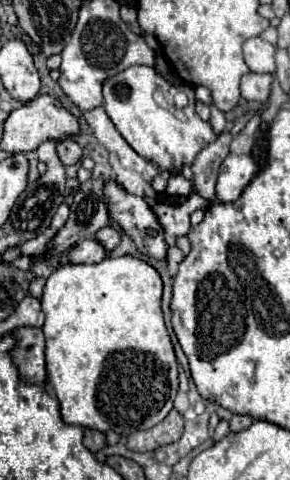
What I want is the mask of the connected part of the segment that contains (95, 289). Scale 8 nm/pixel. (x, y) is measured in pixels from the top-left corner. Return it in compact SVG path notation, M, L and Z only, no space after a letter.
M122 255L122 257L106 257L100 263L92 263L92 265L60 265L58 269L54 269L54 273L46 279L46 287L44 287L44 295L42 295L42 311L46 315L44 321L44 337L46 337L46 371L48 371L48 383L54 389L58 403L60 403L60 415L62 421L68 425L78 425L84 429L98 429L98 431L114 431L122 437L140 431L140 429L150 429L154 425L158 425L168 411L172 409L174 397L178 393L178 361L176 361L176 353L170 341L170 335L166 331L164 325L164 317L162 317L162 309L160 309L160 301L162 301L162 279L160 273L146 263L144 259L138 259L136 255Z

